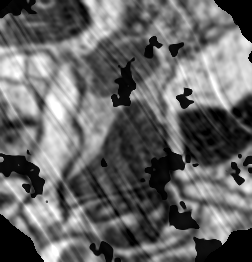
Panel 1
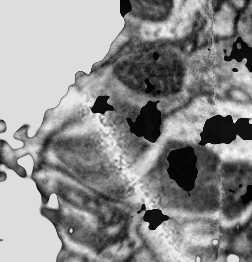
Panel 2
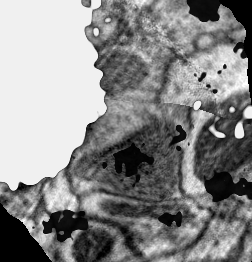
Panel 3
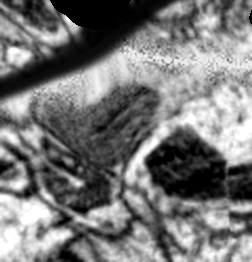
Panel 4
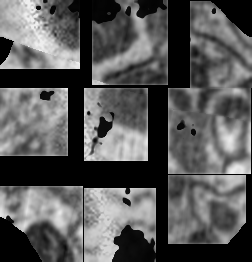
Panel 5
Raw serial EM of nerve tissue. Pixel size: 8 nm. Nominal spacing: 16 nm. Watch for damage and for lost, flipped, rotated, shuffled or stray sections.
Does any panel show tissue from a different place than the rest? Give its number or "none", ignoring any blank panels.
none

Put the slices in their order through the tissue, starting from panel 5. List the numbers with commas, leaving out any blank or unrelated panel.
5, 3, 2, 1, 4

